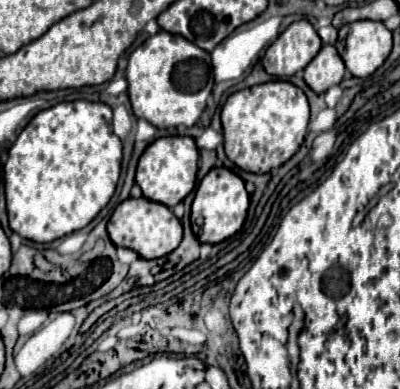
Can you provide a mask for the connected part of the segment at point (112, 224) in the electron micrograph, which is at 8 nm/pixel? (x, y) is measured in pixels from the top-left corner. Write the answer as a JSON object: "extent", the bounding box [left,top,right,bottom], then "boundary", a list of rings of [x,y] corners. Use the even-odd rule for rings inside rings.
{"extent":[108,199,182,259],"boundary":[[[126,199],[122,201],[110,221],[108,221],[108,235],[116,247],[128,247],[136,251],[144,259],[158,259],[172,253],[182,241],[182,223],[180,219],[162,203],[154,203],[150,199]]]}

